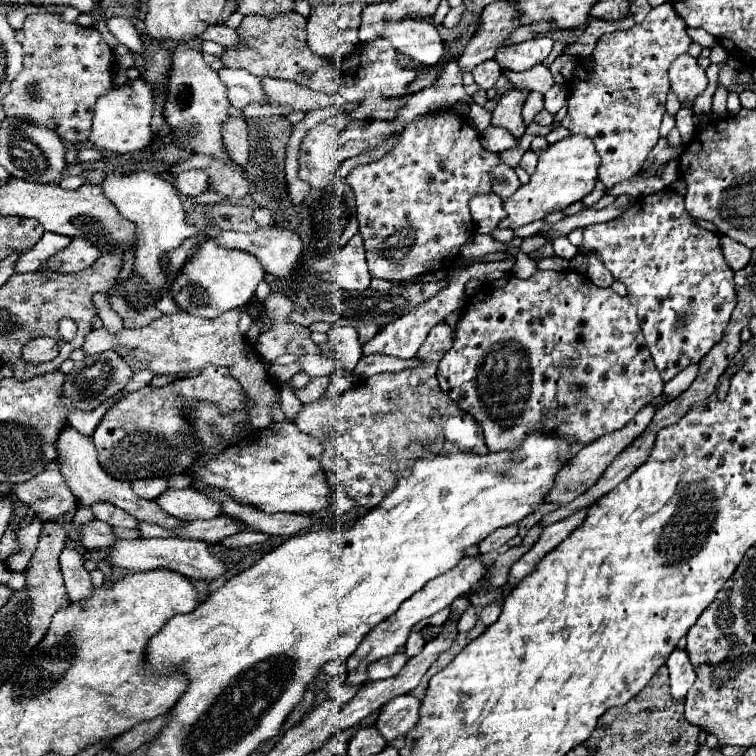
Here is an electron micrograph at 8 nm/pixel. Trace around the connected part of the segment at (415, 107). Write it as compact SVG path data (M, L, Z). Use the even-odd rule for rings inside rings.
M448 63L442 73L444 75L440 75L436 85L422 89L416 95L412 95L410 103L404 105L396 113L396 119L388 121L390 127L394 127L392 135L398 135L402 125L414 121L416 115L432 113L432 111L440 111L440 109L450 109L458 101L470 101L470 97L462 89L462 75L458 71L458 65Z

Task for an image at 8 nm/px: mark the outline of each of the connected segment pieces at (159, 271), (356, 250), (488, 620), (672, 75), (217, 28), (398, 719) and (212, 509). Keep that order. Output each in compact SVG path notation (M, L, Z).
M136 171L136 173L108 173L104 183L104 197L110 199L110 203L116 205L116 209L138 227L138 243L136 243L136 259L134 259L134 271L144 279L144 295L162 291L166 287L168 275L164 271L162 253L176 249L184 239L196 235L198 231L194 227L188 227L184 221L184 205L180 201L178 191L172 183L162 179L160 175L154 175L150 171Z
M360 231L340 249L332 269L334 281L348 291L364 291L370 285L370 273L364 255L364 239Z
M488 605L488 607L480 613L480 621L482 621L486 627L490 627L490 625L498 619L500 611L502 611L502 607L500 607L500 605Z
M688 53L680 55L672 63L672 67L668 71L668 79L670 79L670 89L674 91L674 95L682 103L682 107L690 107L690 109L694 107L694 99L708 85L706 71L702 67L698 67L696 59Z
M212 25L208 27L208 31L204 35L200 35L200 39L210 39L214 43L220 43L222 47L232 47L236 45L236 31L226 27L226 25Z
M400 695L382 707L376 729L386 741L406 737L418 725L418 709L420 701L414 695Z
M166 489L156 503L172 517L190 521L190 519L212 519L220 515L220 505L208 499L204 493L188 489Z

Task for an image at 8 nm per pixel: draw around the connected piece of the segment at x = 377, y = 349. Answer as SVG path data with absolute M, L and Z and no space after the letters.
M514 257L506 259L506 261L492 261L492 263L474 263L474 265L468 265L468 267L452 267L444 279L452 279L452 283L448 283L448 287L444 287L444 291L440 291L440 295L434 295L432 299L428 299L428 303L420 303L420 307L414 307L408 315L404 315L402 319L396 319L392 323L388 323L388 327L382 327L370 341L366 341L362 345L362 355L368 357L368 355L392 355L392 357L400 357L400 359L412 359L416 355L416 351L420 349L422 341L426 339L428 331L444 321L444 317L452 311L458 311L462 309L464 305L464 285L468 279L476 277L480 281L492 281L492 279L498 279L498 277L504 277L510 273L514 265Z

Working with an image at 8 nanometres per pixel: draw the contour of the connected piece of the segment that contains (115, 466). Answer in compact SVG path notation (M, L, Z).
M208 367L196 377L176 379L164 387L144 387L130 393L126 399L106 411L92 435L100 455L100 465L114 479L124 481L136 481L144 477L172 477L184 473L186 467L198 459L200 445L190 433L190 423L184 419L182 407L202 399L216 403L222 413L244 405L242 389L226 367Z

